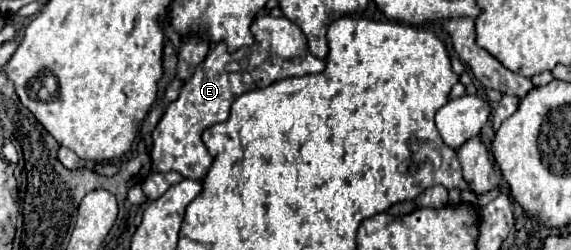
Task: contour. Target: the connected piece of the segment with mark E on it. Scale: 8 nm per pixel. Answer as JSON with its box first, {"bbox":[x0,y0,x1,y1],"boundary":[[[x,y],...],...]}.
{"bbox":[150,17,326,181],"boundary":[[[260,17],[252,23],[252,33],[256,39],[254,45],[242,47],[236,53],[228,53],[224,43],[212,45],[206,59],[196,67],[192,79],[184,83],[178,99],[168,105],[164,117],[152,133],[154,147],[150,151],[150,157],[152,169],[156,173],[176,171],[186,179],[202,181],[212,165],[212,157],[202,143],[202,131],[214,123],[226,121],[230,115],[230,105],[236,97],[246,91],[268,87],[274,81],[286,77],[320,73],[326,67],[322,59],[316,59],[308,51],[304,33],[286,17]]]}

